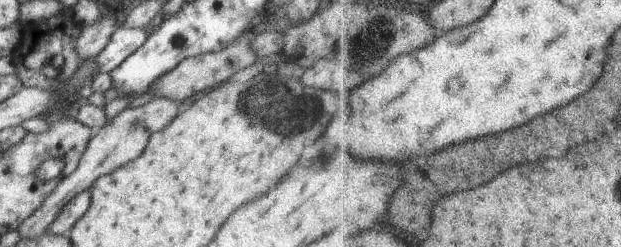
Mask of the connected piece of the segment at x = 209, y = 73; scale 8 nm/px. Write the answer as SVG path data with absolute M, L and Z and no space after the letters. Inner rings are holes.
M248 29L242 32L237 37L237 40L230 42L229 46L222 48L220 51L211 51L187 57L174 69L161 75L149 88L148 92L156 90L155 97L166 97L181 101L180 103L182 103L184 99L188 99L188 97L192 97L192 95L196 95L200 91L216 88L220 84L230 81L232 75L236 75L240 69L250 67L250 65L258 60L253 47L251 47L252 41L253 33Z

